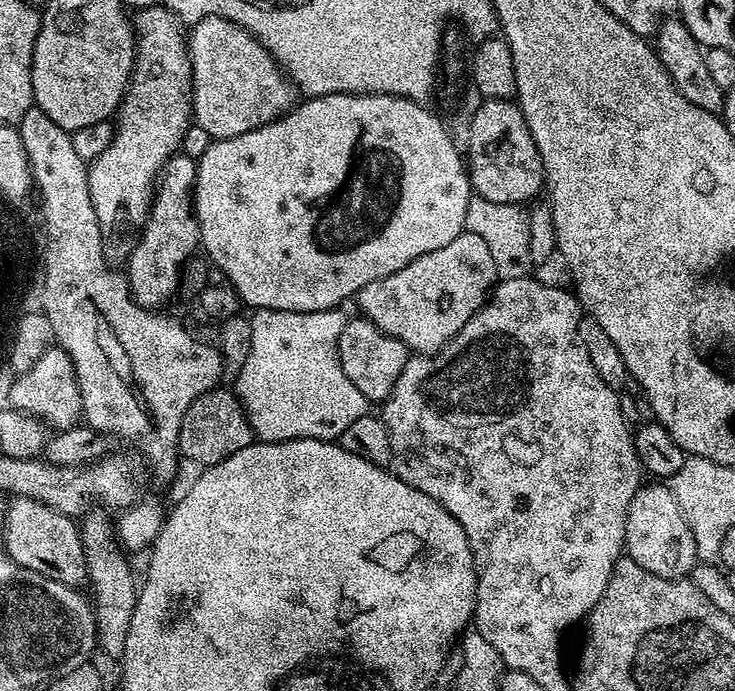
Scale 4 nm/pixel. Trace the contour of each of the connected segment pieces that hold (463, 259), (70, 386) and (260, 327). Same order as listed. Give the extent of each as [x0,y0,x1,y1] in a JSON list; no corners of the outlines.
[[358,231,497,354],[12,346,83,431],[234,308,369,444]]

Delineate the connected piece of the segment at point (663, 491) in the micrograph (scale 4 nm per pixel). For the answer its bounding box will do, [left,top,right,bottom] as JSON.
[626,482,698,580]

